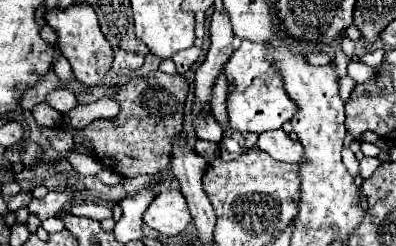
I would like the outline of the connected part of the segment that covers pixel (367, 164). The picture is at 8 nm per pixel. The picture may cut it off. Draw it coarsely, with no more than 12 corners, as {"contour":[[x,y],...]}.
{"contour":[[378,158],[360,160],[359,174],[366,180],[380,165]]}

